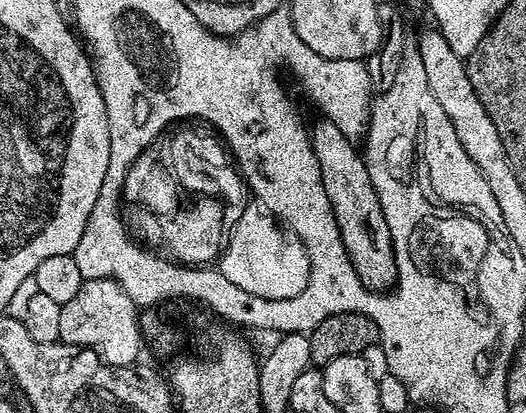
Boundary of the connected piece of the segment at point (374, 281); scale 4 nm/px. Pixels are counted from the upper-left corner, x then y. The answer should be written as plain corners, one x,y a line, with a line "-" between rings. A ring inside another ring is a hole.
323,117
317,120
316,124
311,124
310,138
318,161
322,189
326,189
334,221
338,221
342,245
346,245
346,253
362,285
372,291
387,292
396,282
394,245
386,217
382,213
382,205
378,201
378,193
374,193
370,173
364,164
363,154
357,144
355,147
352,144
355,142
342,133
342,129

